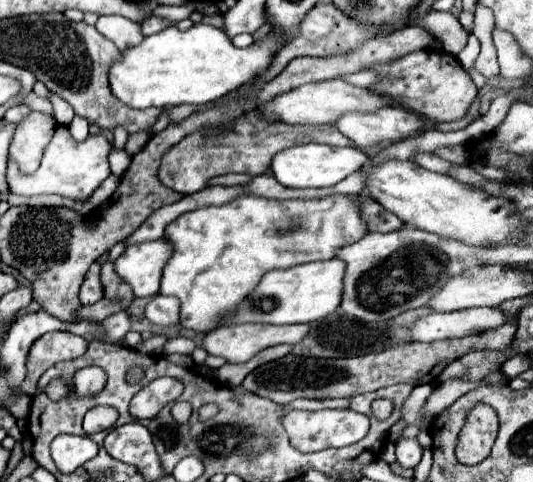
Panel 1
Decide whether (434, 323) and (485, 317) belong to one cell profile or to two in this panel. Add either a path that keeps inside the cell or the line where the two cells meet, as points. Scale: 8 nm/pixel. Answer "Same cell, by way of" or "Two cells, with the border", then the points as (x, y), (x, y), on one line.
Same cell, by way of (459, 324)

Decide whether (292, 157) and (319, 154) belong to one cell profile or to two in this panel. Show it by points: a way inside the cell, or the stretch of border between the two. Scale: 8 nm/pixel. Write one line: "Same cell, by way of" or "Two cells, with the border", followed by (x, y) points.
Same cell, by way of (314, 158)

